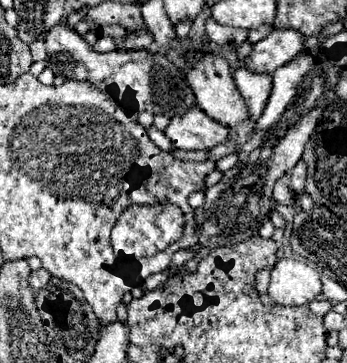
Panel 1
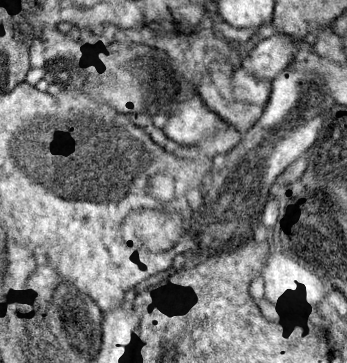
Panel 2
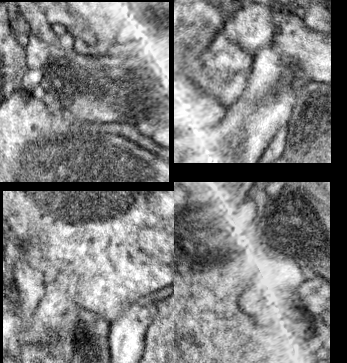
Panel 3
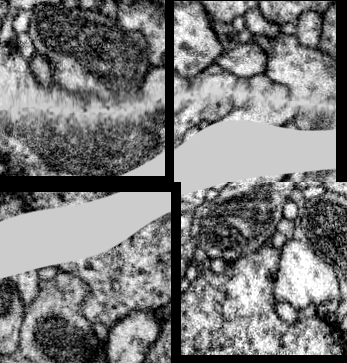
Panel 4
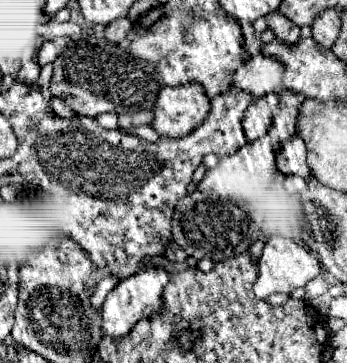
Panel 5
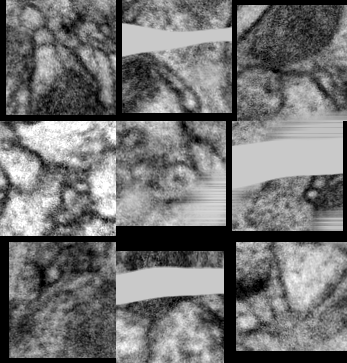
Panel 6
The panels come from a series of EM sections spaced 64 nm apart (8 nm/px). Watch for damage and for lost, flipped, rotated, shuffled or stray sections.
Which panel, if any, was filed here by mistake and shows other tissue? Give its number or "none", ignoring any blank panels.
none

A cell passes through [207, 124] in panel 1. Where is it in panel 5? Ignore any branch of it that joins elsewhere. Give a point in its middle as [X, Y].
[179, 110]

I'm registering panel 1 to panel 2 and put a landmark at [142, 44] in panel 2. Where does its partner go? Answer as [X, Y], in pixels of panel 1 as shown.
[145, 48]

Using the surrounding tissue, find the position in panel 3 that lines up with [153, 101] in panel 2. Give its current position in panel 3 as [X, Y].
[141, 111]

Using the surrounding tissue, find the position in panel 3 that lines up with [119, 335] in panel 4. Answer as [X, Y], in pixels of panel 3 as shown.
[121, 320]

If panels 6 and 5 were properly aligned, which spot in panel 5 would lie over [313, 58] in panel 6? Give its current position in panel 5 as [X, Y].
[88, 299]

